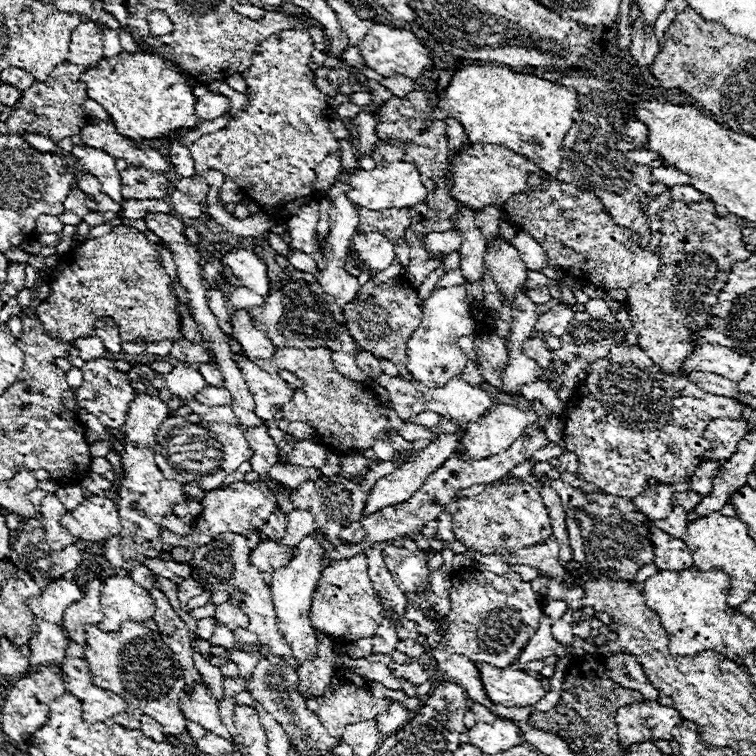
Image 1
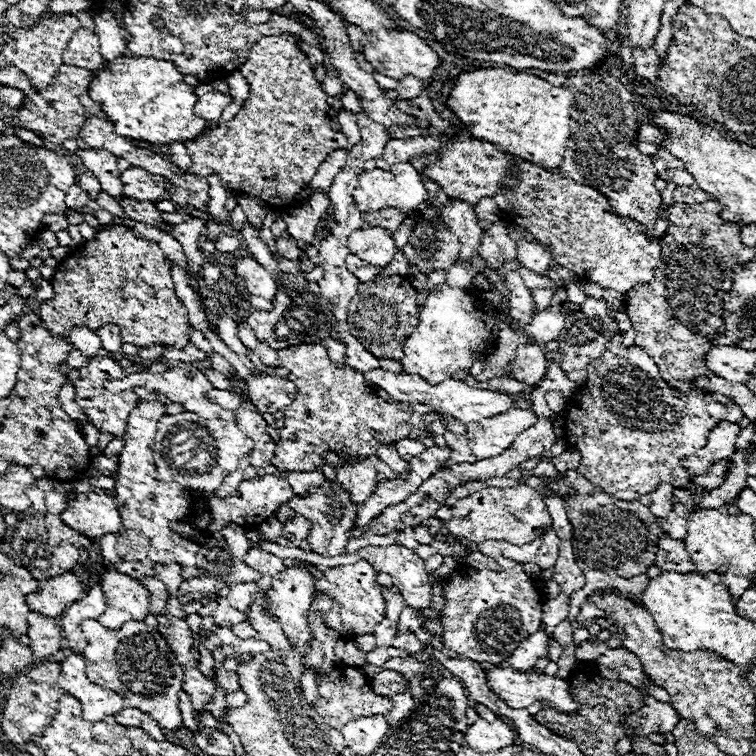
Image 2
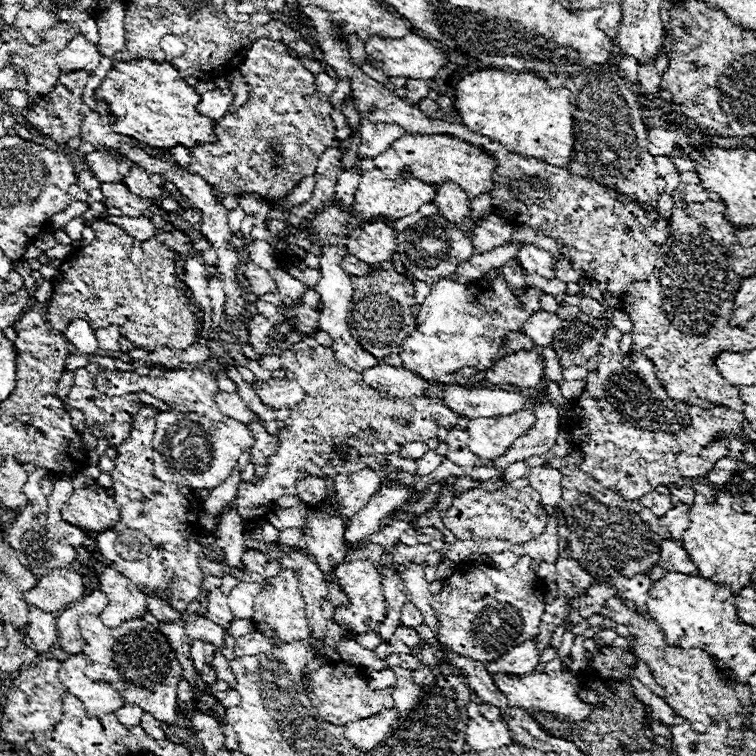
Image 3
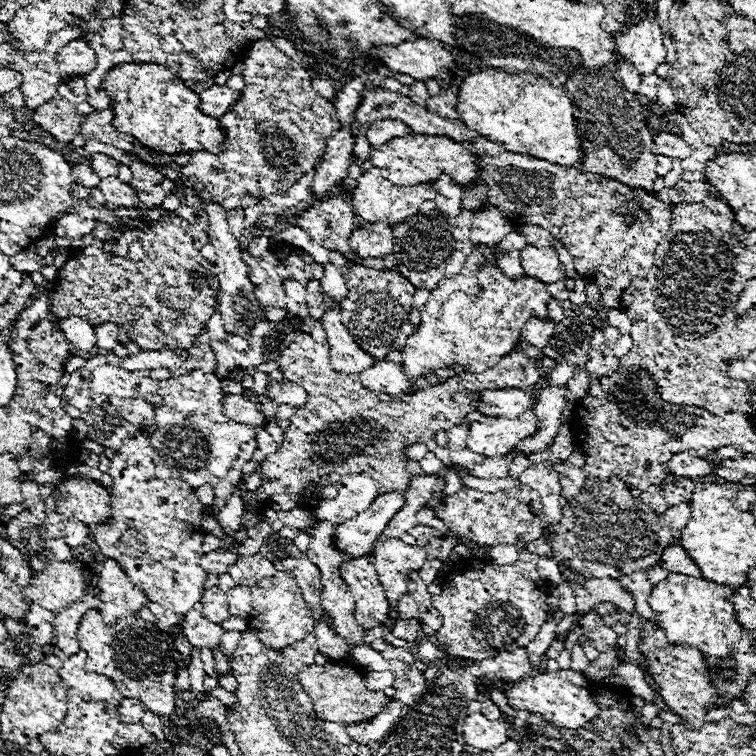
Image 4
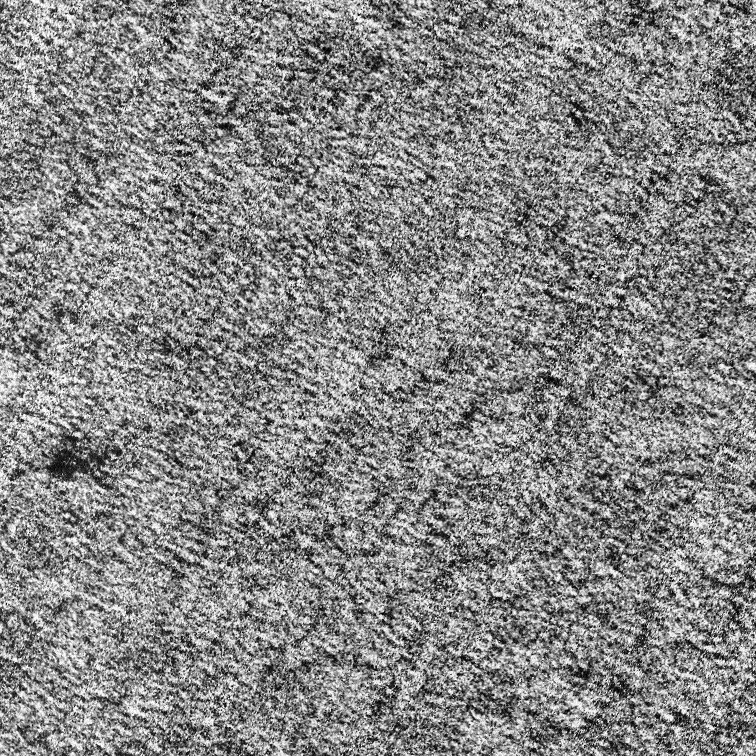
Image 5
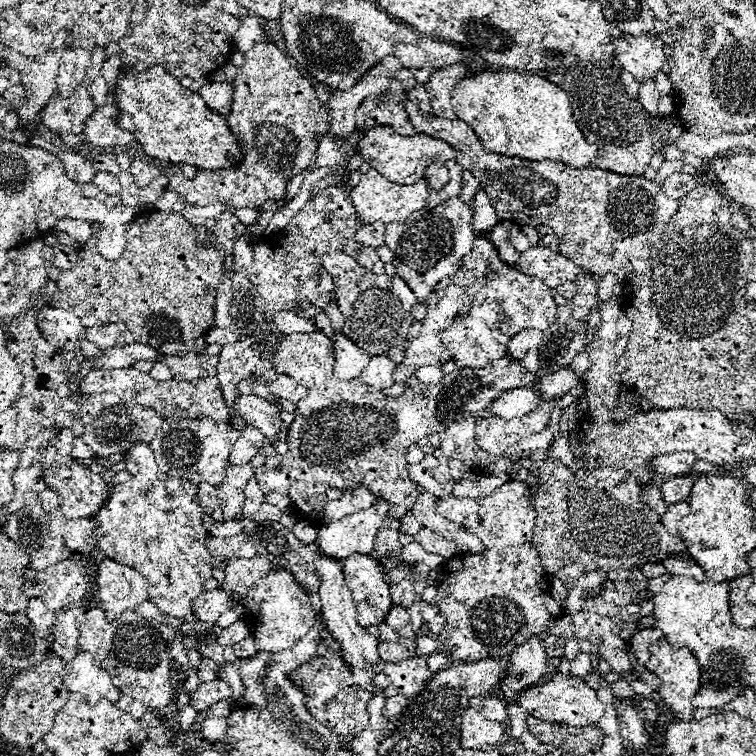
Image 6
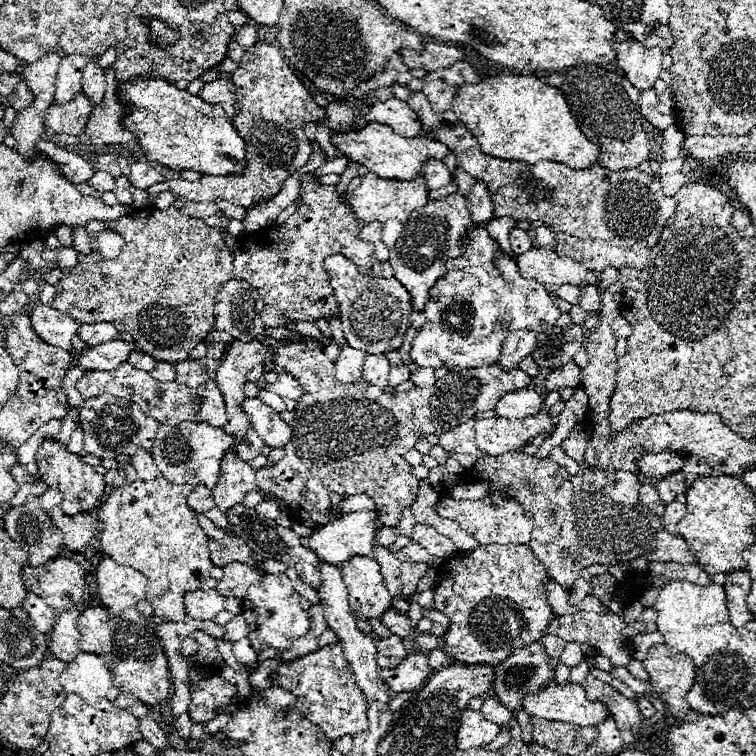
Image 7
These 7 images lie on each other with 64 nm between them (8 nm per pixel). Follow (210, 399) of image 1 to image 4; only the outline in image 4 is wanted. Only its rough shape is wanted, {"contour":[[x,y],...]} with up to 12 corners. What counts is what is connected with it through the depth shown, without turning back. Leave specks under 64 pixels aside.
{"contour":[[226,394],[222,406],[230,420],[264,426],[260,404]]}

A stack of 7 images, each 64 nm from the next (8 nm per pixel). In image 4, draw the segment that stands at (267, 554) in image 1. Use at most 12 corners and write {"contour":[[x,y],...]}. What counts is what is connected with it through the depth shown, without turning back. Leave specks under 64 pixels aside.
{"contour":[[256,554],[236,560],[226,572],[238,586],[256,586],[274,576],[270,560]]}

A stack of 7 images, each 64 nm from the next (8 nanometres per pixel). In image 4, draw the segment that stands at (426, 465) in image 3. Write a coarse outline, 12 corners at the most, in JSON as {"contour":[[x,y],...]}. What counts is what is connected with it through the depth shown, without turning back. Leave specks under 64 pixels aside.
{"contour":[[432,452],[420,460],[426,474],[436,474],[444,468]]}

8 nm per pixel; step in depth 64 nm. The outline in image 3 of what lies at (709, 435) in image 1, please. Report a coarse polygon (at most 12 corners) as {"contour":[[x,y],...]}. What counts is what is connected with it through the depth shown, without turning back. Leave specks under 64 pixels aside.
{"contour":[[716,440],[700,456],[680,454],[676,468],[684,478],[708,476],[726,456],[728,440]]}

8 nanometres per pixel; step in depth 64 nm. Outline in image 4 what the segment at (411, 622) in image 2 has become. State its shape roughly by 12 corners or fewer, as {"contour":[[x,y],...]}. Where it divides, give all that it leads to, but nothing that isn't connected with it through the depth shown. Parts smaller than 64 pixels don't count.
{"contour":[[410,594],[394,606],[402,616],[420,620],[418,606]]}

